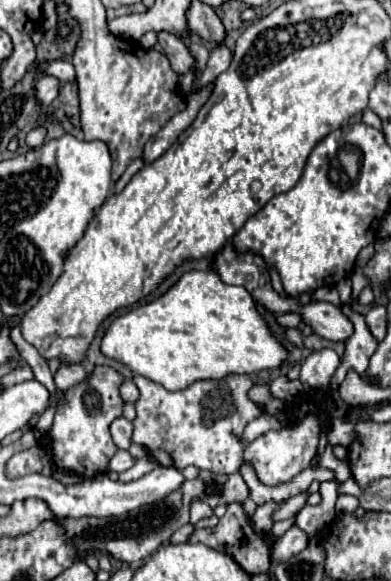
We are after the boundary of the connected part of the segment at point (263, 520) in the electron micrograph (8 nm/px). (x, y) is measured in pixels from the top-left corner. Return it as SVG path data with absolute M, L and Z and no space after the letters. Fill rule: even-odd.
M268 501L268 503L264 503L264 505L258 505L258 507L256 507L256 513L252 515L252 525L254 525L254 529L258 529L260 533L272 529L272 525L274 525L272 513L274 513L280 505L282 505L282 503L278 503L278 501Z

